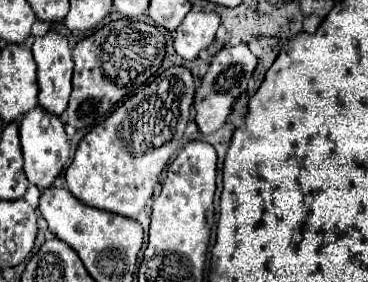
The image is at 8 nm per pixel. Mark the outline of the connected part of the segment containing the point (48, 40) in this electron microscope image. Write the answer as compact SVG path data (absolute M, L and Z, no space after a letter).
M56 31L34 37L34 61L38 65L38 101L48 113L62 115L72 92L74 62L68 39Z

